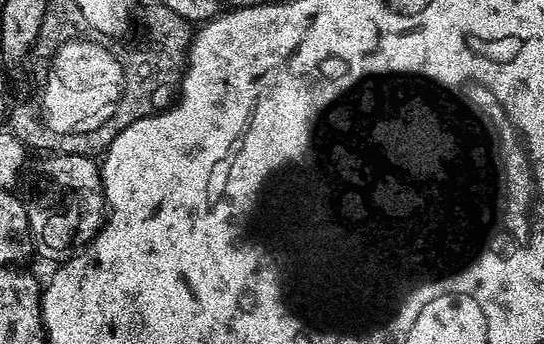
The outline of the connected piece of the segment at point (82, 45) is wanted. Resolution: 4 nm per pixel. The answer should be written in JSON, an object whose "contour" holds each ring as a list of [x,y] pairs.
{"contour":[[[85,39],[62,43],[51,63],[50,77],[44,80],[41,94],[46,99],[46,115],[59,135],[101,132],[111,119],[118,118],[121,99],[126,99],[122,97],[126,81],[119,59],[102,44]]]}

